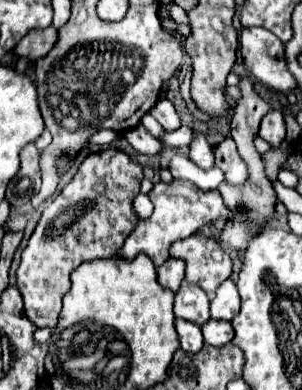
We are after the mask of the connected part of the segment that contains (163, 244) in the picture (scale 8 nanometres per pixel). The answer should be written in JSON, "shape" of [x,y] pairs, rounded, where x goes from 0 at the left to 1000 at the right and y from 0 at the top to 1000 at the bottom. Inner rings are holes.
{"shape":[[[566,462],[566,467],[520,467],[507,472],[493,508],[513,528],[507,549],[493,564],[480,569],[454,569],[447,590],[421,605],[394,656],[414,667],[447,662],[460,646],[487,651],[513,682],[526,682],[533,672],[546,672],[560,662],[560,631],[579,615],[619,610],[632,600],[646,600],[652,590],[666,590],[672,579],[738,559],[738,564],[772,564],[778,559],[778,538],[765,538],[745,518],[725,487],[699,487],[699,492],[672,492],[652,487],[632,467],[619,462]]]}

